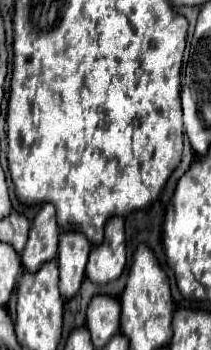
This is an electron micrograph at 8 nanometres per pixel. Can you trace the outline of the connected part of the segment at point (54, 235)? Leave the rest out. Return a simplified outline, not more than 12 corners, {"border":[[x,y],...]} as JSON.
{"border":[[46,203],[32,221],[22,265],[38,271],[56,257],[56,209]]}

